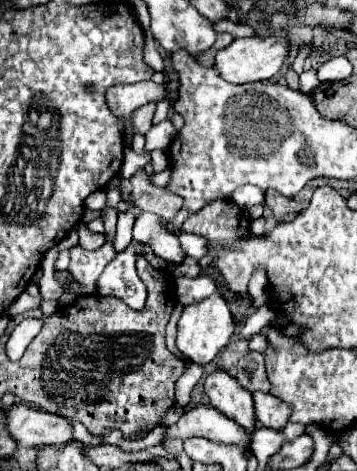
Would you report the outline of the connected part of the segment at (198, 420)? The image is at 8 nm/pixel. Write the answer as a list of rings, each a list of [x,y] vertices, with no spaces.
[[[199,405],[187,409],[179,421],[165,429],[165,439],[189,439],[189,437],[205,437],[215,443],[233,443],[233,445],[249,445],[249,435],[229,421],[223,413],[209,405]]]

